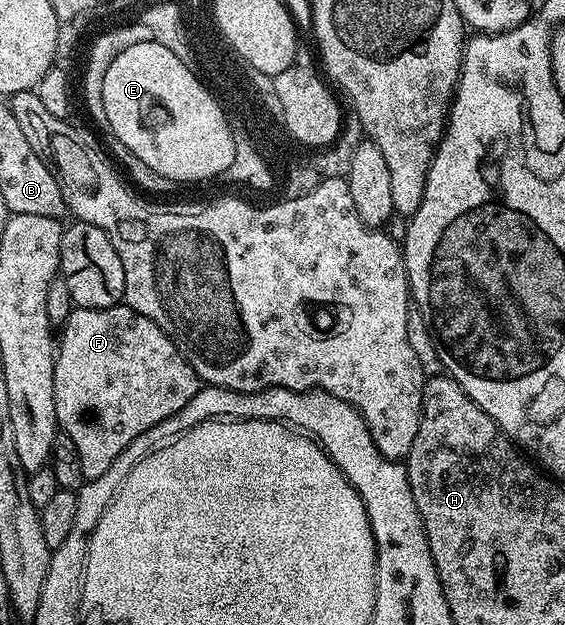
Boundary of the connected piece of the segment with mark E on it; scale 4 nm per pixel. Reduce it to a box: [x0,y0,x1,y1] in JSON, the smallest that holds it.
[102,40,232,184]

